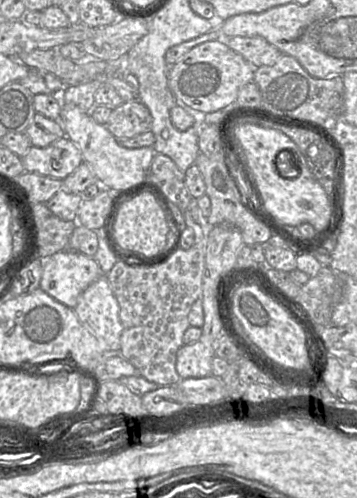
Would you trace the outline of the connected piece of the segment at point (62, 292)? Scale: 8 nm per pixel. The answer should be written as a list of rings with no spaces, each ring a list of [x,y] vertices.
[[[63,250],[44,261],[40,288],[56,301],[74,309],[82,292],[102,274],[94,259],[80,252]]]

